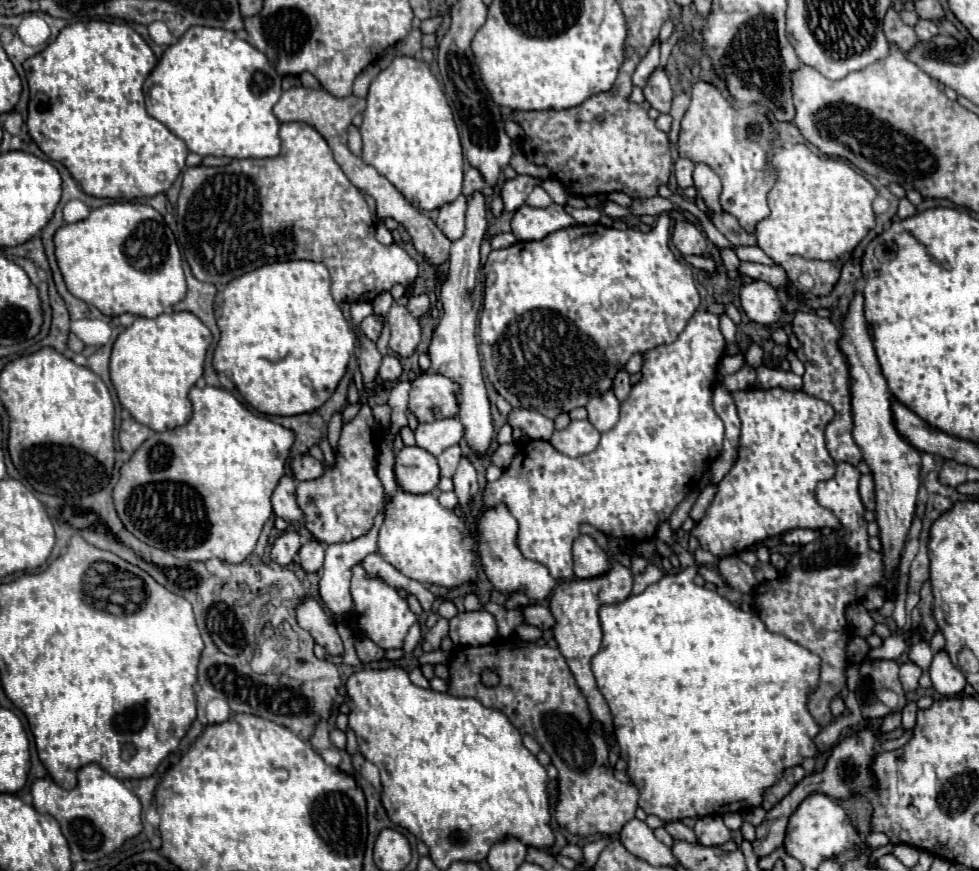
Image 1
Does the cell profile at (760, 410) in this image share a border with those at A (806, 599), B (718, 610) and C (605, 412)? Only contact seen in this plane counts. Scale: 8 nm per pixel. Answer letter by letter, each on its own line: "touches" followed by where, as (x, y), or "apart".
A: touches (826, 507)
B: touches (709, 551)
C: apart

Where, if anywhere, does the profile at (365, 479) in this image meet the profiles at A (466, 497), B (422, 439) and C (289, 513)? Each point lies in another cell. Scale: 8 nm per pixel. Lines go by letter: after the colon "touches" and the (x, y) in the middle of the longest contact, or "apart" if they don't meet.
A: apart
B: apart
C: touches (297, 502)

